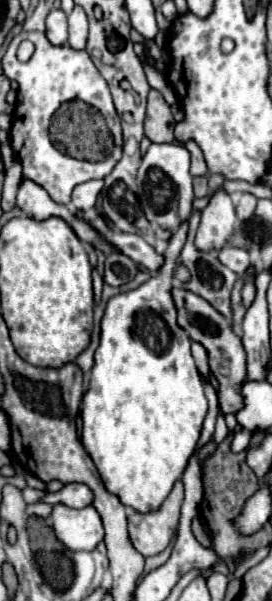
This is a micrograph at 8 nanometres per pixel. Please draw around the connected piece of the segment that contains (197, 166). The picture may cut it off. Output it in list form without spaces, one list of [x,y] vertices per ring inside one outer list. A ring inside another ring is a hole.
[[[193,140],[185,142],[185,148],[191,152],[191,174],[193,174],[193,176],[203,176],[203,174],[207,174],[207,162],[205,162],[205,158],[203,158],[201,148],[199,148]]]

